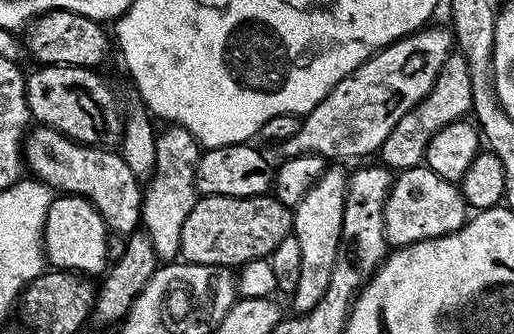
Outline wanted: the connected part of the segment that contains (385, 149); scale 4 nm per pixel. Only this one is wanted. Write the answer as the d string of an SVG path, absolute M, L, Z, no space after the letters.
M452 54L444 66L440 66L440 74L432 90L428 90L425 98L408 110L408 114L404 114L396 126L392 126L392 134L388 134L380 149L381 163L391 170L419 167L425 161L428 142L432 142L432 137L439 130L444 130L444 126L452 126L452 122L469 117L472 106L472 87L465 58L461 54Z

